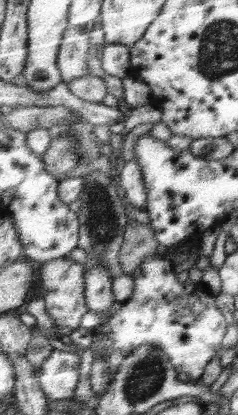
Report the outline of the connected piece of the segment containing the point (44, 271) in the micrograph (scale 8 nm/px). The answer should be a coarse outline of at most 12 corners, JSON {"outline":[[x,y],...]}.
{"outline":[[46,261],[39,292],[58,325],[77,329],[90,312],[86,267]]}

